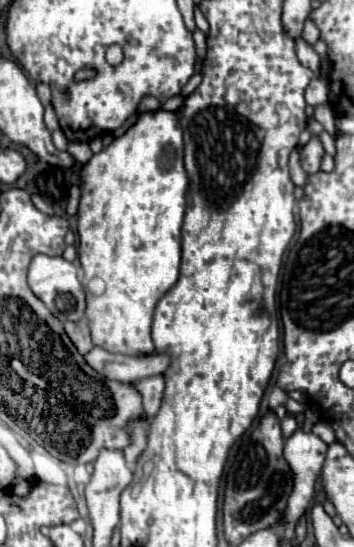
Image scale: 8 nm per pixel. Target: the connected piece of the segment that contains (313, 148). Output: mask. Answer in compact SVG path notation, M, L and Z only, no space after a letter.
M312 137L312 141L308 141L308 143L304 145L304 149L300 151L300 165L302 165L302 169L304 169L308 175L320 171L322 153L324 153L324 147L322 147L322 143L320 143L318 137Z

